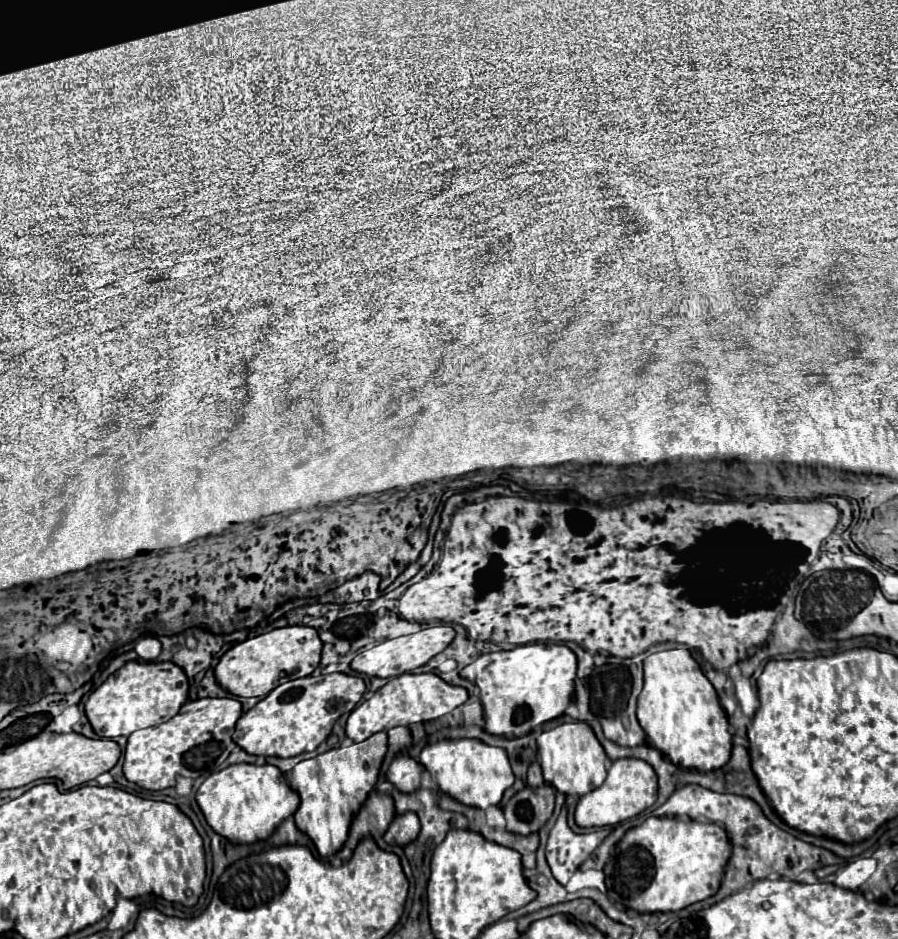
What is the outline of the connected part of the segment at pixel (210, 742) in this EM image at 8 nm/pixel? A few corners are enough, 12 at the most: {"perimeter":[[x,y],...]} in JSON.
{"perimeter":[[236,698],[188,700],[128,736],[124,776],[146,790],[218,772]]}

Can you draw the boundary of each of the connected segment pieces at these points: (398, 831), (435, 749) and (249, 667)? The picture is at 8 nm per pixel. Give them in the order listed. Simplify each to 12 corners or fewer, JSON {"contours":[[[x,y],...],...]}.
{"contours":[[[414,812],[398,814],[384,834],[388,844],[406,846],[420,834]],[[458,738],[420,762],[442,792],[482,810],[514,782],[506,750]],[[286,626],[232,646],[216,680],[264,698],[310,676],[322,640]]]}

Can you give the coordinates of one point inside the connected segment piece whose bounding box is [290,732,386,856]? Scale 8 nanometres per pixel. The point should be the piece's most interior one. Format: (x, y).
(332, 786)

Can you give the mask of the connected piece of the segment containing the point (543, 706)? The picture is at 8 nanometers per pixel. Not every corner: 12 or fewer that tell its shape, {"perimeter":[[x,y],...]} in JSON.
{"perimeter":[[522,644],[462,668],[484,730],[518,738],[564,714],[576,654]]}

